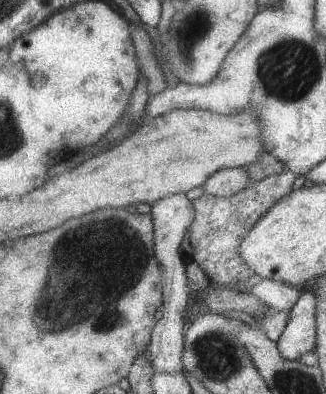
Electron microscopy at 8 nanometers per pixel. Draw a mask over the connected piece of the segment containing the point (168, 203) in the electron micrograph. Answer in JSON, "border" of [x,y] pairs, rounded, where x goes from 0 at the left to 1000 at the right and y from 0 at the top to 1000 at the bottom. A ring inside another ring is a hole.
{"border":[[[561,492],[518,495],[494,510],[463,520],[469,556],[475,556],[475,609],[482,660],[503,688],[503,777],[500,805],[485,815],[466,848],[460,891],[469,911],[475,944],[488,947],[549,947],[564,942],[561,901],[567,901],[567,845],[571,822],[561,810],[571,802],[571,779],[586,774],[580,734],[580,708],[574,706],[574,655],[558,640],[561,612],[574,596],[580,576],[598,558],[598,530],[589,510]]]}

